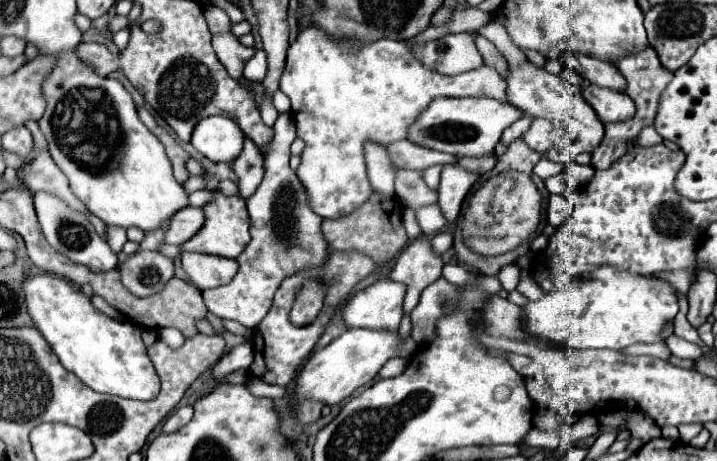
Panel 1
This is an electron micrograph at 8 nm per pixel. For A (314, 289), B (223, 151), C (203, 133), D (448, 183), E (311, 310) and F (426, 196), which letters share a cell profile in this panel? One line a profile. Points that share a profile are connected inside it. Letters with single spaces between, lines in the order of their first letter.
A E
B C
D
F

